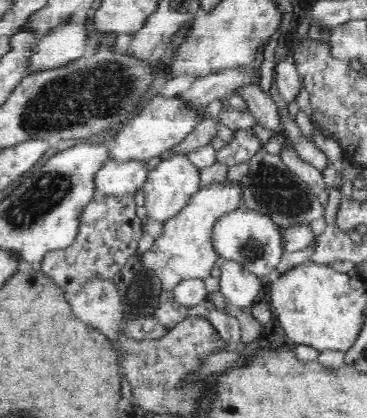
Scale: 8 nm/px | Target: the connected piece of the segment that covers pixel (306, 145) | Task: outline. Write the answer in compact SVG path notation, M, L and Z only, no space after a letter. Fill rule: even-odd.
M274 77L272 79L270 92L271 95L273 95L273 99L277 101L279 109L281 109L281 119L283 119L283 125L285 125L285 131L287 131L290 146L295 148L298 156L304 161L309 162L313 168L317 168L320 173L325 172L325 170L329 168L328 158L319 147L315 146L312 141L304 137L295 121L286 116L286 110L284 109L285 100L278 95L274 87Z

